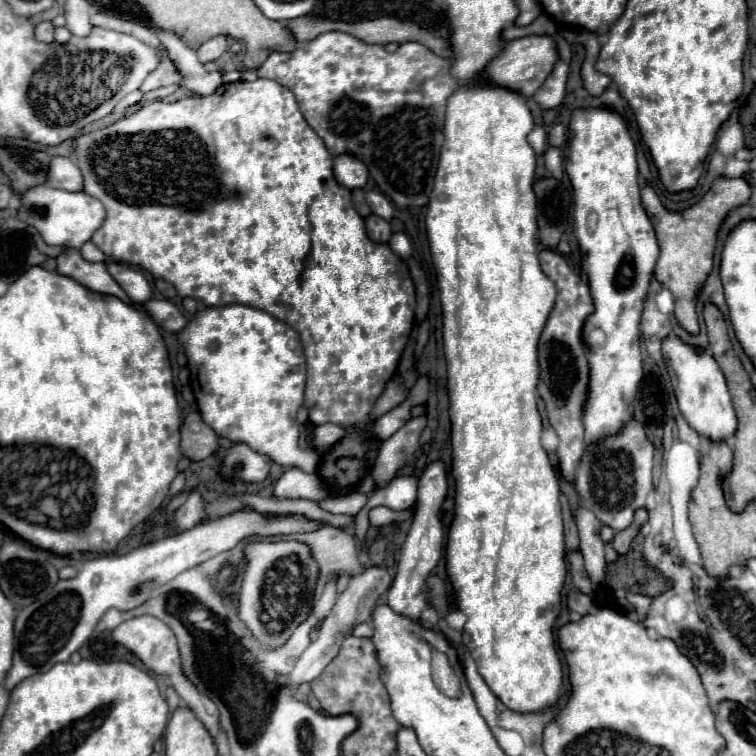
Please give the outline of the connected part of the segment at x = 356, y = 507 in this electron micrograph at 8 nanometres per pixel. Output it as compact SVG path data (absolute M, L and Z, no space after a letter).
M352 491L344 497L326 497L322 501L318 501L318 505L324 509L324 511L330 511L330 513L342 513L342 515L358 515L358 511L366 505L368 501L368 495L360 493L360 491Z

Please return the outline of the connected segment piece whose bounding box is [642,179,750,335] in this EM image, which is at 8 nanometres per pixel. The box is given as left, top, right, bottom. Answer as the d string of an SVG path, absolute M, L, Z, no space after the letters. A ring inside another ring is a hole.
M718 179L714 181L714 187L704 195L700 203L686 209L684 213L668 213L650 185L642 189L642 203L654 225L656 239L660 245L660 257L654 269L654 277L674 295L676 321L692 335L698 333L696 297L698 291L704 287L706 277L712 273L716 233L726 215L732 209L748 203L748 199L750 199L750 185L744 179ZM698 263L700 263L700 289L698 289Z

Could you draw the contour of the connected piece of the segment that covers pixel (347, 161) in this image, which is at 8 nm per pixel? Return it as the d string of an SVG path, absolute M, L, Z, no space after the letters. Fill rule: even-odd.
M344 153L344 155L334 157L334 177L340 185L344 185L348 189L356 189L356 187L366 185L368 169L364 167L364 163L360 159L356 159L350 153Z

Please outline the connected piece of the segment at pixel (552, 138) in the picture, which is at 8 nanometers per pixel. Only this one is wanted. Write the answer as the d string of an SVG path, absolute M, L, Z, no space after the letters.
M558 123L550 129L548 143L550 143L550 147L564 147L566 145L566 127L562 123Z

